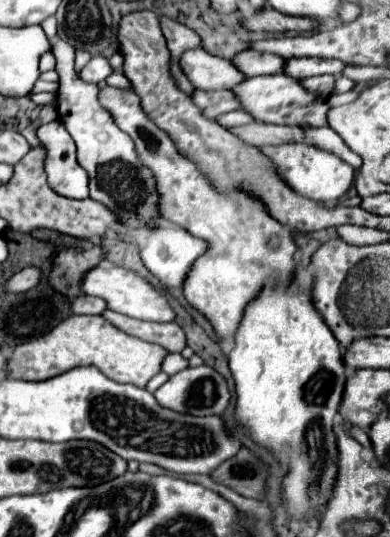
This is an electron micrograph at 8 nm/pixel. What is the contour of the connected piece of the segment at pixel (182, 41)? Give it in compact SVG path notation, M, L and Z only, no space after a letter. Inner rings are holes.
M160 17L160 25L162 25L162 33L166 37L166 44L171 54L170 72L172 79L176 79L176 85L180 85L180 89L184 93L192 93L194 87L192 83L186 79L186 75L182 73L182 69L178 67L178 57L186 51L186 49L196 49L200 47L200 37L188 29L182 23L176 23L168 17Z

